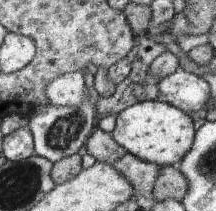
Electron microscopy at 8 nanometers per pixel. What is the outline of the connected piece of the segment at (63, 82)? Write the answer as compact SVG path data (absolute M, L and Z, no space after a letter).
M81 72L64 74L48 84L48 100L57 107L80 106L86 98L86 84Z

